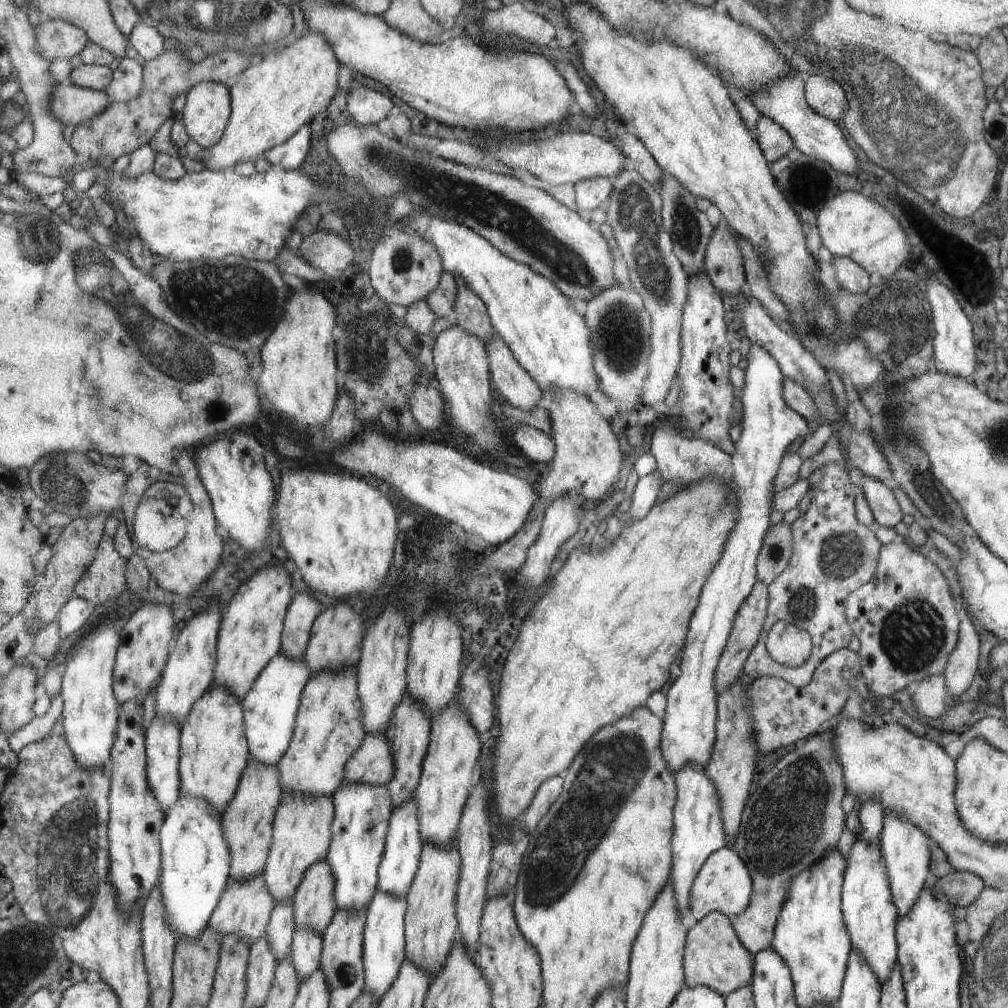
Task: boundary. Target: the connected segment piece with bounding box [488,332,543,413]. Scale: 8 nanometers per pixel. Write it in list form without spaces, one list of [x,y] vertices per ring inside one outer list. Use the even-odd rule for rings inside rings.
[[[493,332],[493,338],[488,344],[495,391],[505,403],[526,413],[532,411],[543,396],[539,386],[520,367],[496,333]]]

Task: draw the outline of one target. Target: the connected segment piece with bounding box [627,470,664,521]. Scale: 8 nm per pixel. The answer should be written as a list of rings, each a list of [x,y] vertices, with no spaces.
[[[655,470],[639,478],[636,489],[632,495],[632,504],[628,508],[627,514],[634,520],[638,521],[646,517],[646,514],[657,504],[658,494],[664,480],[658,480],[657,474],[661,472]]]

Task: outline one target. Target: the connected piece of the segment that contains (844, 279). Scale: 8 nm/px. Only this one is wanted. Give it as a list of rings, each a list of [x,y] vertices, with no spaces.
[[[833,256],[834,276],[843,290],[864,294],[870,288],[870,274],[862,265],[846,256]]]

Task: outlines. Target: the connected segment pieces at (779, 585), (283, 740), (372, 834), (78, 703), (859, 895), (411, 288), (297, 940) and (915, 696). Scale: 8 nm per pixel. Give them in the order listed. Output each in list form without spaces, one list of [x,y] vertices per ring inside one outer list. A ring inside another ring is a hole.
[[[832,462],[822,465],[820,468],[822,469],[822,478],[820,478],[820,482],[813,485],[814,498],[812,498],[810,508],[791,524],[793,543],[791,560],[787,568],[767,586],[769,596],[763,630],[758,643],[752,648],[743,667],[743,674],[747,674],[755,680],[761,677],[775,677],[798,687],[806,687],[813,680],[819,665],[833,654],[834,650],[844,649],[844,646],[848,646],[848,642],[850,642],[850,626],[847,624],[844,614],[844,596],[848,596],[856,588],[869,583],[877,573],[876,564],[879,564],[880,542],[876,540],[876,536],[870,528],[856,520],[856,497],[860,489],[850,482],[849,471],[840,464]],[[777,621],[795,625],[800,630],[808,632],[811,637],[810,657],[800,667],[779,664],[768,655],[765,646],[766,638],[774,622]]]
[[[282,652],[266,664],[266,668],[258,674],[250,690],[244,694],[241,704],[245,709],[246,740],[249,741],[250,758],[258,764],[274,766],[289,750],[297,726],[302,695],[311,675],[304,654],[300,658],[290,658]]]
[[[345,780],[332,795],[332,800],[336,806],[336,818],[333,820],[331,844],[325,862],[333,874],[334,901],[338,908],[360,913],[370,908],[378,892],[378,870],[385,852],[393,801],[390,801],[384,785],[372,787],[349,784]]]
[[[101,616],[101,622],[91,633],[88,633],[78,645],[74,645],[68,652],[65,670],[63,670],[63,684],[61,692],[66,698],[64,710],[64,725],[66,736],[70,746],[74,748],[74,754],[80,762],[80,766],[86,766],[88,770],[96,766],[110,766],[113,748],[118,736],[118,724],[120,724],[121,701],[118,700],[115,690],[116,667],[118,662],[118,652],[122,644],[121,633],[118,634],[116,628],[117,620],[110,616]]]
[[[856,835],[855,843],[849,851],[850,872],[846,875],[846,896],[842,896],[842,912],[846,912],[846,928],[850,928],[852,950],[858,950],[872,972],[878,976],[880,986],[888,982],[897,964],[897,910],[892,900],[886,864],[879,844],[870,844]]]
[[[407,218],[397,220],[384,230],[372,251],[372,259],[367,268],[372,286],[384,302],[408,308],[410,304],[426,300],[430,292],[436,290],[441,282],[444,265],[438,248],[434,248],[432,242],[424,240],[416,230],[406,226],[406,222]]]
[[[296,927],[289,951],[289,960],[300,982],[319,970],[319,958],[323,948],[322,933]]]
[[[944,674],[930,676],[912,687],[912,704],[920,714],[930,718],[944,716],[950,705]]]

